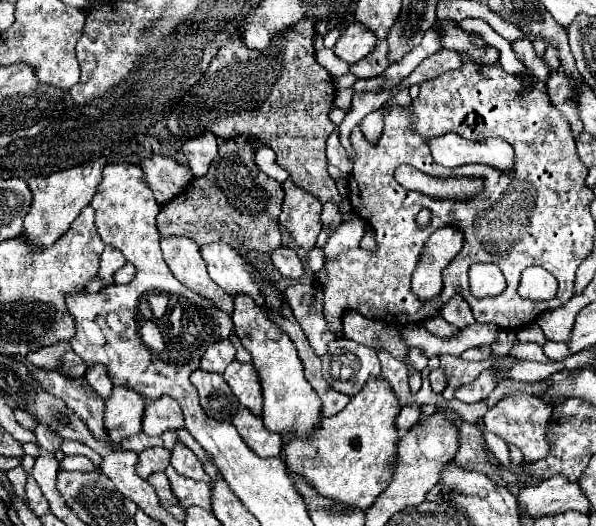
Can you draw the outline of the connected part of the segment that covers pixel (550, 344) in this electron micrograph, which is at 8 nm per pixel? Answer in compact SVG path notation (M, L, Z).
M547 339L545 346L542 347L544 354L553 361L562 361L565 357L571 356L565 343L559 343Z

